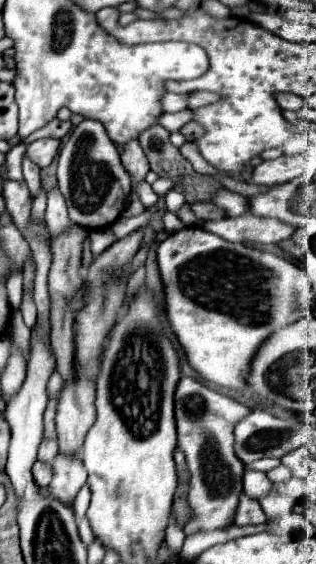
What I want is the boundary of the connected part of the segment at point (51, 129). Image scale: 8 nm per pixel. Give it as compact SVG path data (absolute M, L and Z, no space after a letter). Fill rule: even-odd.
M55 118L55 122L49 122L47 128L41 128L41 130L37 130L37 132L33 132L31 136L27 136L27 138L23 140L23 144L31 144L31 142L41 140L41 138L63 138L69 130L71 130L71 122L59 122L59 120Z

